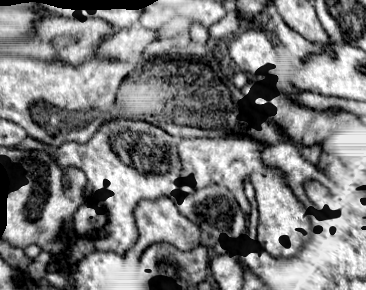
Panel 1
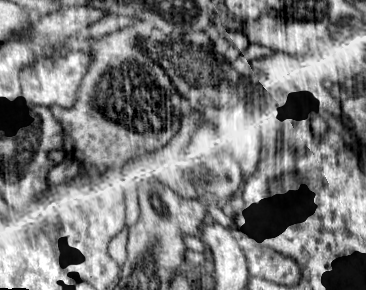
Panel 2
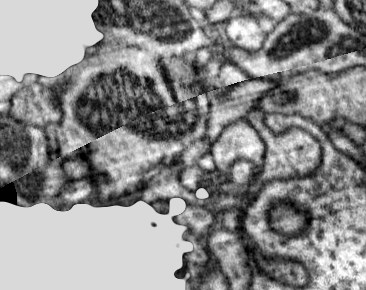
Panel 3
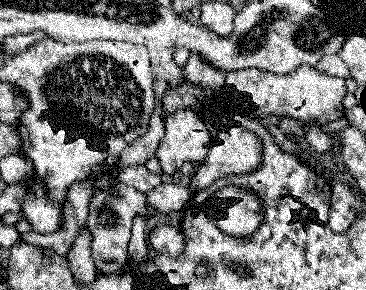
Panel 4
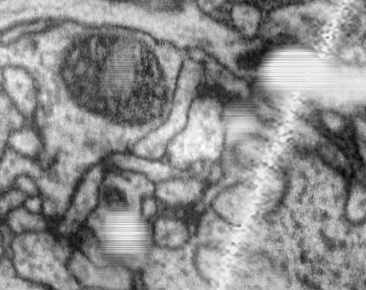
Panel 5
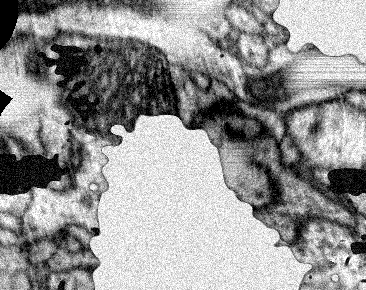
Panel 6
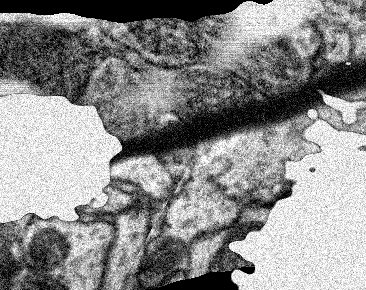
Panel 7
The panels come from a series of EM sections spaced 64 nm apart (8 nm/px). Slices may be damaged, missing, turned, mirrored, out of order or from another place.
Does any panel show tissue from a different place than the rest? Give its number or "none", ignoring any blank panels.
7

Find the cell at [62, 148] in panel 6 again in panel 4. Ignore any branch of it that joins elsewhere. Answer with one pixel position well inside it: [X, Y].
[3, 101]

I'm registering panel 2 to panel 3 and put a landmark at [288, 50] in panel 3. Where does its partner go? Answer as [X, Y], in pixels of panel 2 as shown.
[285, 21]

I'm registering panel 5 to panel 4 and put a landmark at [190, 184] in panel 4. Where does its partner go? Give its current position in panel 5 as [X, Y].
[204, 181]

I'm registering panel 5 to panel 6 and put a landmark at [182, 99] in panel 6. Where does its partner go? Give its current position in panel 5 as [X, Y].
[170, 76]

